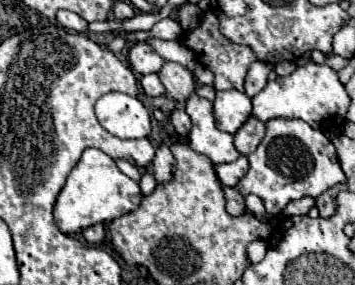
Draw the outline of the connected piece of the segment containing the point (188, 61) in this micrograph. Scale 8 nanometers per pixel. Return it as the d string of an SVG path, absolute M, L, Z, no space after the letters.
M147 38L147 44L153 46L153 50L167 62L177 62L181 66L185 66L193 78L195 78L195 86L201 86L197 76L195 76L195 68L197 68L197 56L193 56L193 50L189 50L187 46L183 46L181 42L167 42L167 40L159 40L159 38Z

